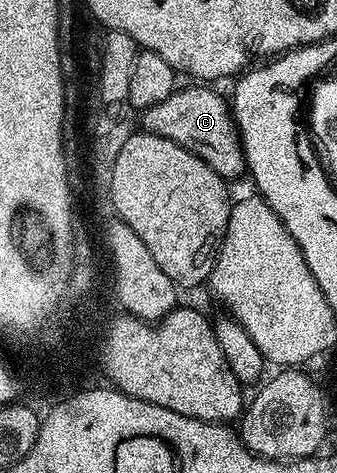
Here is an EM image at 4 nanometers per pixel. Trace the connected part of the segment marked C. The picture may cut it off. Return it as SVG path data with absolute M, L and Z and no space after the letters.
M195 86L199 88L180 87L165 102L157 102L157 106L146 109L142 113L142 127L146 131L157 134L161 138L169 138L177 142L177 146L185 146L197 158L201 158L208 166L228 182L234 182L239 175L244 175L243 142L239 138L239 129L235 127L235 118L228 97L214 92L211 86Z

